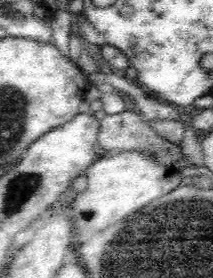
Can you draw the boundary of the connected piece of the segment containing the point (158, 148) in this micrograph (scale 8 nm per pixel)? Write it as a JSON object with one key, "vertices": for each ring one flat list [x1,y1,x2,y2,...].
{"vertices":[[125,109,119,114,107,114,100,120,100,128,96,136,96,144,101,147,106,155,116,154,118,150,139,150,139,152,153,152,153,156,157,156,157,160,161,160,161,164,177,165,181,169,186,166,192,166,182,154,181,146,161,138,150,126,149,122,143,120,143,116,139,112,133,112]]}

